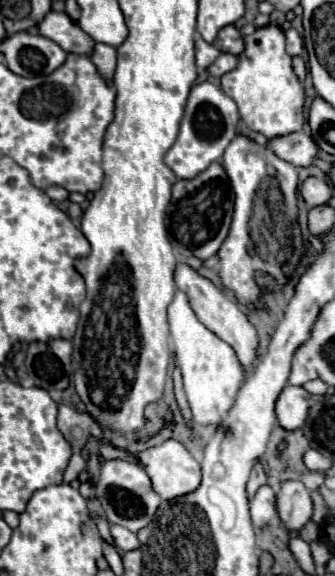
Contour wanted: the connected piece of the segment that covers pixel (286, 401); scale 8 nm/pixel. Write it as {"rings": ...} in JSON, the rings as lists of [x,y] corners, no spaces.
{"rings":[[[285,386],[277,400],[277,418],[285,430],[297,430],[309,416],[309,392],[301,386]]]}

